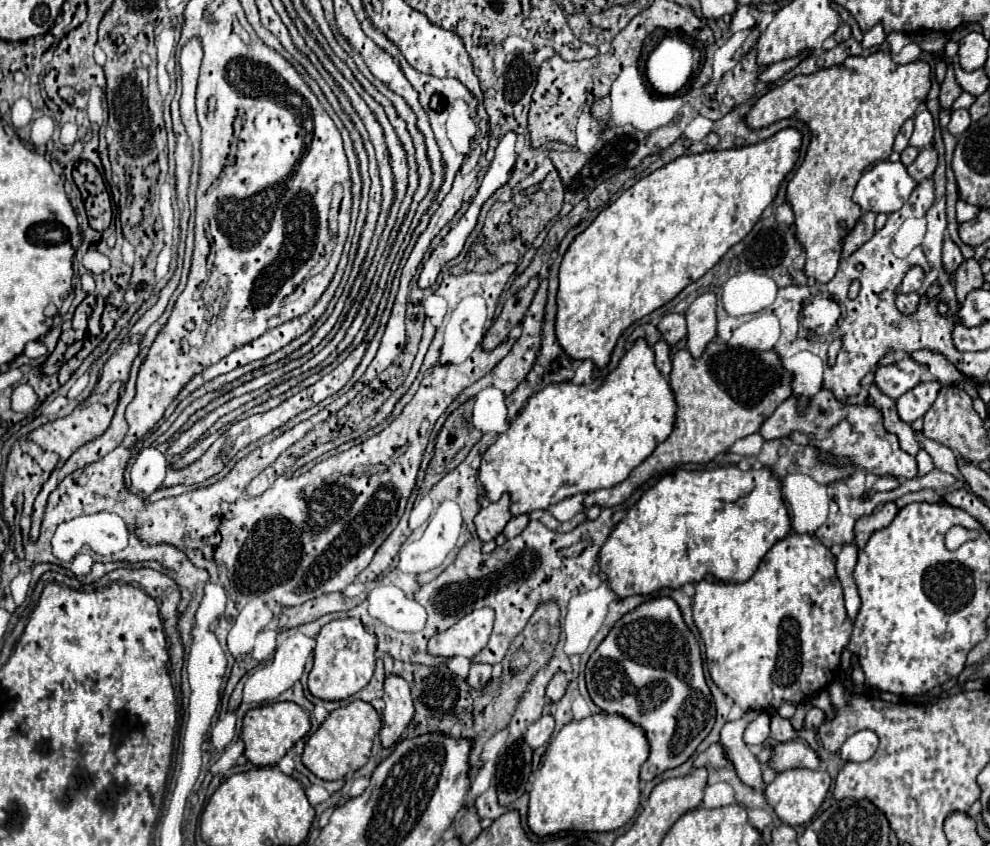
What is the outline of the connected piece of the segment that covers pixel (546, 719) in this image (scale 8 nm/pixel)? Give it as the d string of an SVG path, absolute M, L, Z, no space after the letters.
M542 715L534 725L528 727L528 733L526 733L524 739L532 749L538 749L544 743L548 743L548 739L552 737L552 731L554 731L554 717Z

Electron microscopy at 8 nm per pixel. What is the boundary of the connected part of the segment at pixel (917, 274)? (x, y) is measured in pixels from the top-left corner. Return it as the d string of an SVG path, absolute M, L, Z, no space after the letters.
M912 267L912 269L906 273L900 291L902 291L902 293L920 291L920 289L922 289L922 281L924 281L924 271L922 271L920 267Z

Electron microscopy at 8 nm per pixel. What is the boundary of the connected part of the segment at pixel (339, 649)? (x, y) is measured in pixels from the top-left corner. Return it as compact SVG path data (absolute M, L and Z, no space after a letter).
M334 619L322 627L314 647L314 667L308 677L308 689L324 701L342 701L364 689L374 673L376 635L368 633L360 619Z

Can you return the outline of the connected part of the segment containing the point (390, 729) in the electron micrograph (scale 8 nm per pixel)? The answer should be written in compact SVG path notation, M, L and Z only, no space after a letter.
M386 677L384 681L384 711L382 711L382 729L380 729L380 741L382 747L392 747L404 729L410 725L414 717L414 705L410 697L410 687L402 677Z

